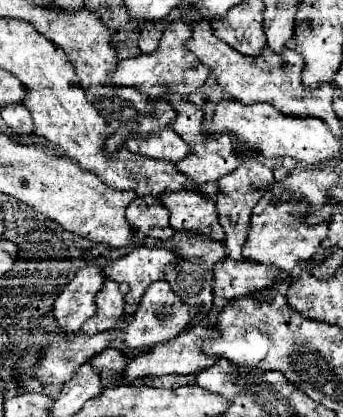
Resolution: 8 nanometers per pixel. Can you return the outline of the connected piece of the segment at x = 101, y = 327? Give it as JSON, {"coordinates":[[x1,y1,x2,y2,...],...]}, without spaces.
{"coordinates":[[107,280,97,294,97,312,83,324,83,332,93,336,97,332,111,330,111,326,115,326,115,322,121,320,123,312,125,312,123,292,117,282]]}

